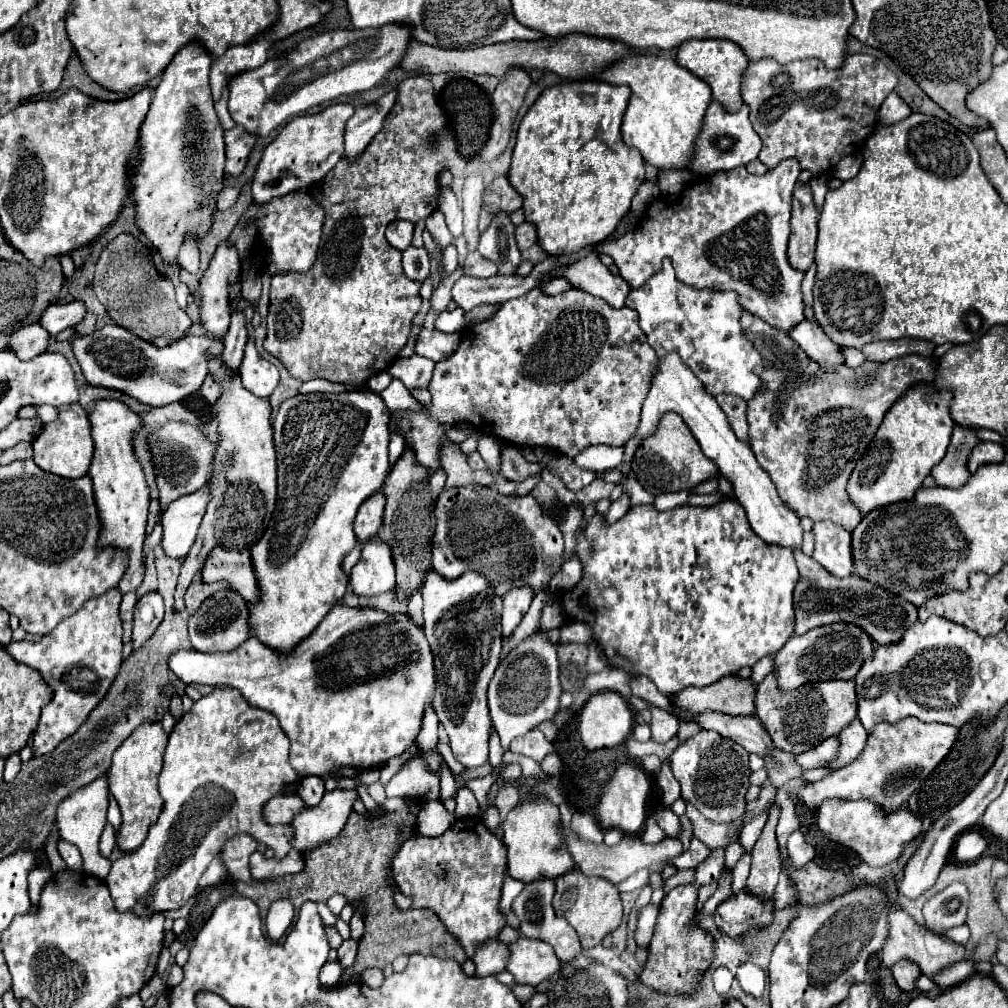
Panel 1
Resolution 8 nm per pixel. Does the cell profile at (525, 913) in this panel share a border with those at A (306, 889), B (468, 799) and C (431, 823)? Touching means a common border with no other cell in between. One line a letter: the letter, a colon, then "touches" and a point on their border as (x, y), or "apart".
A: apart
B: apart
C: apart

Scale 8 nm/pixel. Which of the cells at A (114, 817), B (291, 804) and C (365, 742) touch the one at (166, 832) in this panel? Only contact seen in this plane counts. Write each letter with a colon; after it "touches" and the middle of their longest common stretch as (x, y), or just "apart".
A: apart
B: touches (262, 816)
C: touches (275, 718)

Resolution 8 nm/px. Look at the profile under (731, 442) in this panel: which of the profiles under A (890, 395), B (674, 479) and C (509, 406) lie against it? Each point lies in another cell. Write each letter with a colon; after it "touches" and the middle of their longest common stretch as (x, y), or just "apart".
A: touches (772, 481)
B: touches (691, 432)
C: touches (645, 397)

